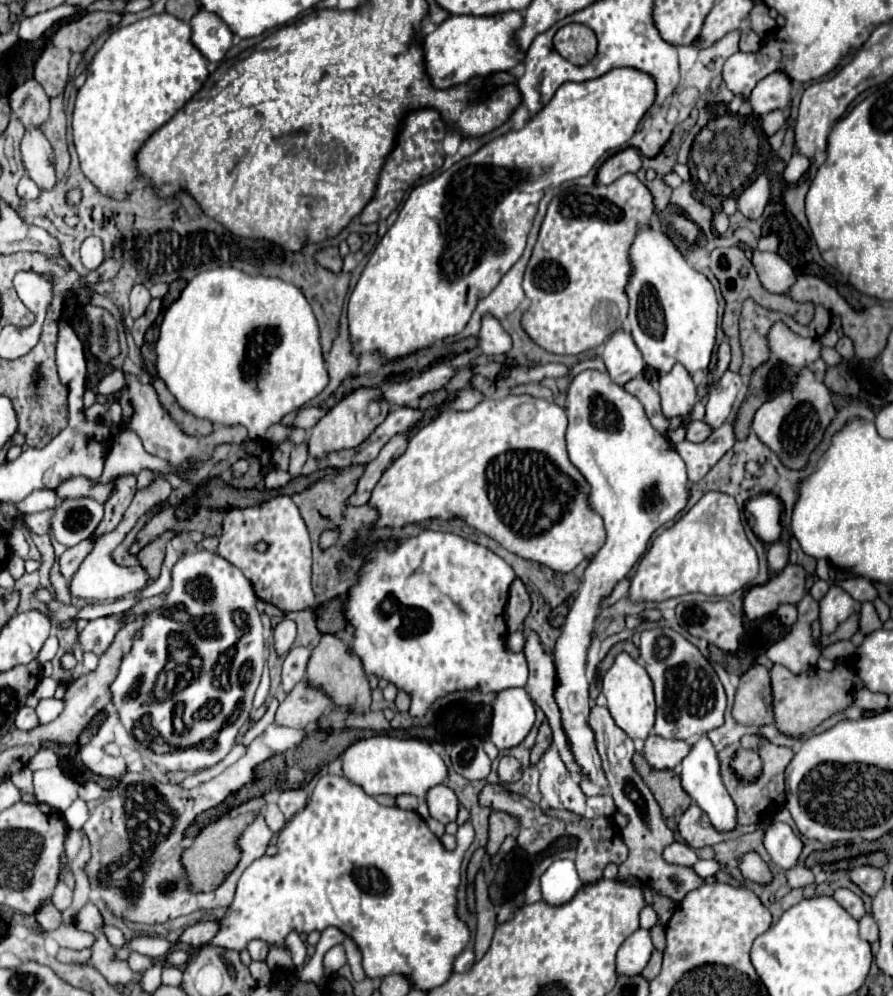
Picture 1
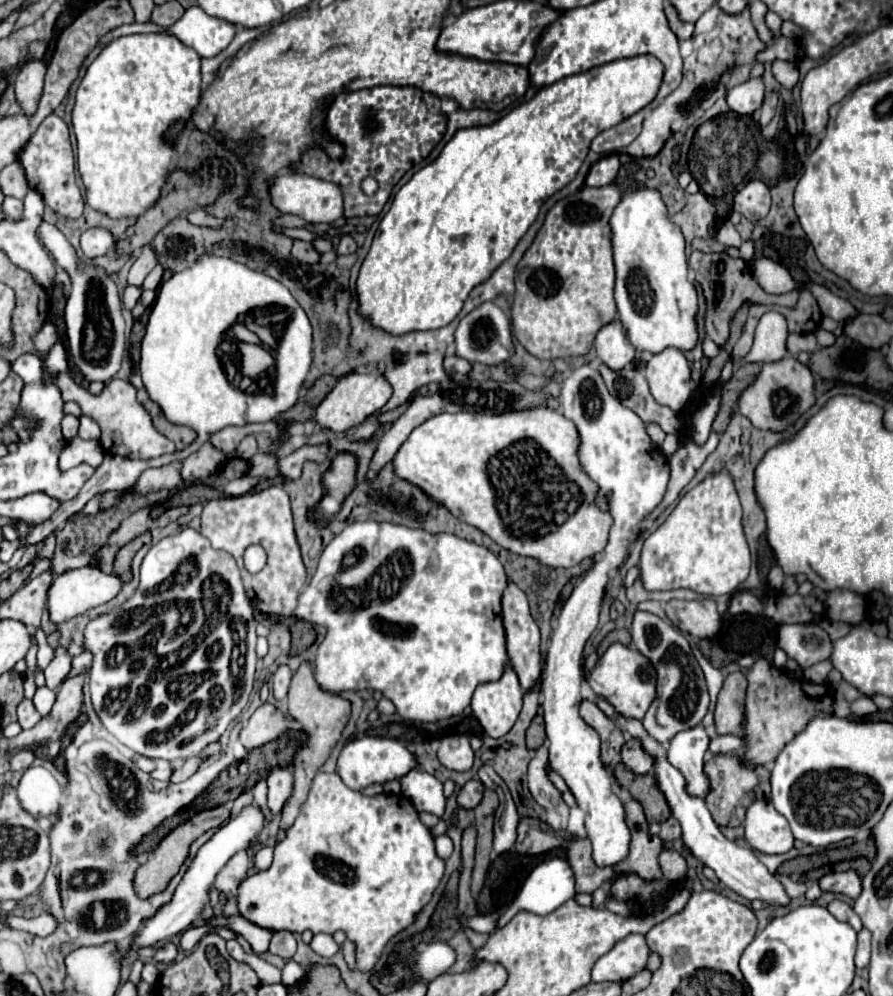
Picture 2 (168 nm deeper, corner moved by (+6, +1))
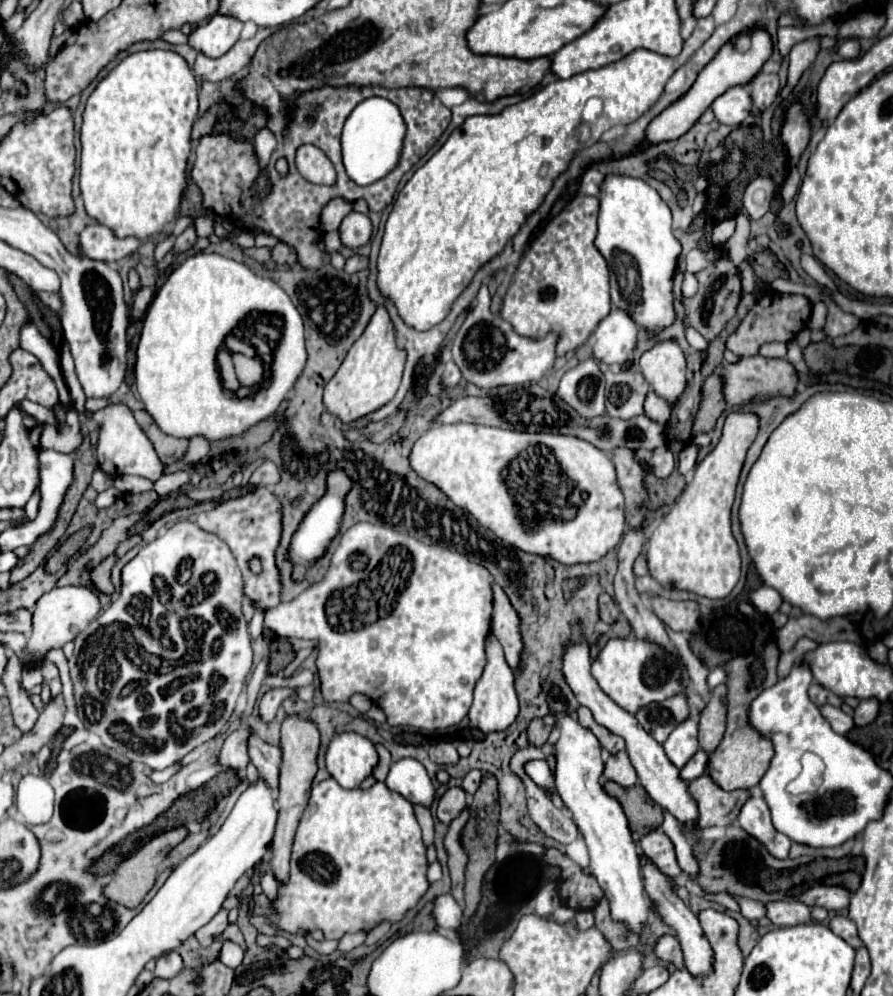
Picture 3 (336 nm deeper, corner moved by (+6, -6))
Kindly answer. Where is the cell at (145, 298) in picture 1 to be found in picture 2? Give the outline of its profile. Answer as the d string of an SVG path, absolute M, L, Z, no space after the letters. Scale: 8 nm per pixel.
M142 247L138 259L134 261L134 265L128 271L128 285L134 285L138 289L142 289L142 281L144 277L156 267L156 259L154 259L154 251L150 251L150 247Z

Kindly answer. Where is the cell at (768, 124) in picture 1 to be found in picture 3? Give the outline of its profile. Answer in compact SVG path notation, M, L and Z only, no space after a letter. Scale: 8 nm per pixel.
M758 72L752 80L750 80L750 88L752 88L752 102L758 110L766 110L778 90L780 90L780 80L778 80L778 74L766 74L766 72Z

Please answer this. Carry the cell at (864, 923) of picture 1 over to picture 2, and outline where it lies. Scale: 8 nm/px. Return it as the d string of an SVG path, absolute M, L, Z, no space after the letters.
M860 929L858 931L858 953L856 953L856 967L866 967L870 961L870 931Z

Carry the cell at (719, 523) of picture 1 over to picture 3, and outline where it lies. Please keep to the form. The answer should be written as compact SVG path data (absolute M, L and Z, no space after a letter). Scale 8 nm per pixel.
M730 412L724 422L720 442L694 466L694 478L660 520L650 538L648 568L666 588L690 590L706 598L724 598L740 578L740 552L730 528L730 510L738 476L750 444L758 434L760 418L752 412Z

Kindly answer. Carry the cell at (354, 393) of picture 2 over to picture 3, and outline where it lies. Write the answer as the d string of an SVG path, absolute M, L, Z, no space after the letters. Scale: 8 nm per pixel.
M378 306L364 334L354 342L342 366L338 368L334 378L326 384L324 388L326 410L336 414L342 422L352 422L378 410L380 406L390 402L390 398L394 398L400 386L404 364L406 364L406 352L396 344L394 322L390 320L388 310L384 306Z

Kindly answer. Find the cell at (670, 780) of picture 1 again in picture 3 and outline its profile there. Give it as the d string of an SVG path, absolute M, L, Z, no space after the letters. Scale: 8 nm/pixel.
M604 782L602 788L622 804L632 832L640 832L644 836L662 824L664 810L646 794L646 790L642 790L642 786L622 788L616 782Z

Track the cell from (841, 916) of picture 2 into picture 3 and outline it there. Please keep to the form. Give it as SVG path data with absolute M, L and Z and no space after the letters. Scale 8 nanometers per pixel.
M836 916L836 918L832 918L830 930L832 930L834 934L838 934L842 940L846 940L854 950L858 950L858 948L862 946L862 940L858 938L856 926L854 926L854 922L852 922L850 918L846 918L846 916Z

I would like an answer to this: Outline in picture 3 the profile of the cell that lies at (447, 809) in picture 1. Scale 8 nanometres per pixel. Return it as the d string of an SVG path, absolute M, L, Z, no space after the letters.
M400 758L390 766L388 778L384 782L390 790L398 790L412 804L430 806L434 802L436 790L426 768L414 758Z

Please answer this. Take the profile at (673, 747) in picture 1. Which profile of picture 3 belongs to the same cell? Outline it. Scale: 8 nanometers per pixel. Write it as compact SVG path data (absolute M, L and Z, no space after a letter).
M622 750L618 752L616 756L612 754L604 766L604 774L602 774L606 780L612 780L624 788L632 786L636 782L636 774L634 774L634 768L630 764L630 758L628 754Z

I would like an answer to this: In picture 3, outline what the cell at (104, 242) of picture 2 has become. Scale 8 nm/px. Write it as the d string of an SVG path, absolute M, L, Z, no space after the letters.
M90 224L80 232L80 244L88 258L112 262L112 260L120 260L132 254L144 242L136 238L116 238L110 228L102 224Z

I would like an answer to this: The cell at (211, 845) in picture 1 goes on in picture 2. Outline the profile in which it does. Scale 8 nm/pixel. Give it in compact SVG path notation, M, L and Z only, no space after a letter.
M220 805L220 807L214 807L214 809L210 809L210 811L196 813L192 819L188 819L188 821L182 823L182 825L178 825L166 839L162 839L162 843L150 853L148 861L138 869L138 875L136 875L136 879L134 879L134 885L136 885L138 895L140 895L142 899L146 899L146 897L150 897L150 895L154 895L154 893L162 893L162 891L170 885L172 877L180 871L180 867L184 865L184 861L188 859L192 841L196 841L200 835L204 835L204 833L206 833L208 829L212 829L212 827L222 827L222 823L226 823L228 819L230 819L230 809L224 807L224 805Z

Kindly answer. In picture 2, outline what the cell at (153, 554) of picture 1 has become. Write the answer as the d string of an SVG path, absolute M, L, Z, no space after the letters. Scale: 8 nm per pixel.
M146 531L146 533L142 533L142 535L138 535L138 539L126 543L126 547L122 547L122 551L116 555L114 573L116 573L124 583L132 579L132 567L130 567L130 565L132 565L132 557L136 555L136 551L138 551L142 545L146 545L146 543L150 543L150 541L152 541L152 535L150 535L150 531Z

